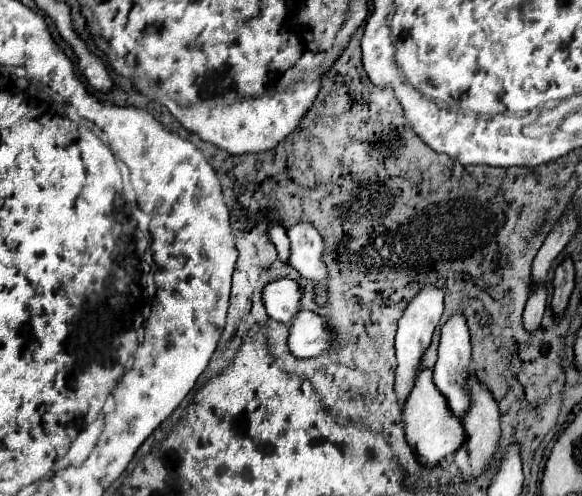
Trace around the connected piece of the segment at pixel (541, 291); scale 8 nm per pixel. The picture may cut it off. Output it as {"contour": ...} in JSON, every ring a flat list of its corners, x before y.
{"contour":[[537,287,529,295,527,305,525,305,525,313,523,313,523,327,525,327,525,331,533,333,533,331,537,331,541,327,541,319,543,319,545,307,547,307,545,287]]}

